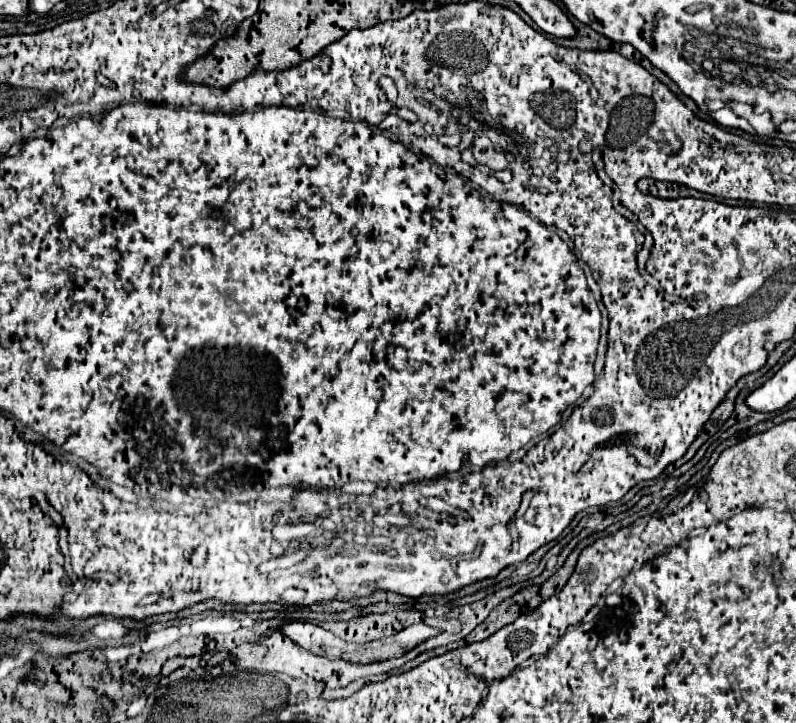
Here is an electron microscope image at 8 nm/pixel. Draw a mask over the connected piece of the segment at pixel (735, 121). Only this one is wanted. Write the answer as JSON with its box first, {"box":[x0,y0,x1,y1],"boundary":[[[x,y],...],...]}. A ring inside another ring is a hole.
{"box":[711,109,753,133],"boundary":[[[729,109],[729,111],[717,111],[717,113],[711,113],[711,115],[713,115],[715,121],[717,121],[719,125],[723,125],[723,127],[735,127],[735,129],[743,129],[743,131],[751,131],[751,133],[753,133],[753,129],[749,127],[749,123],[747,123],[743,117],[735,115],[731,109]]]}

